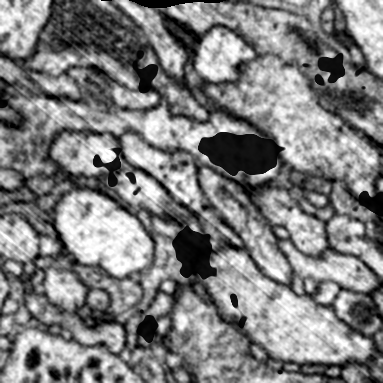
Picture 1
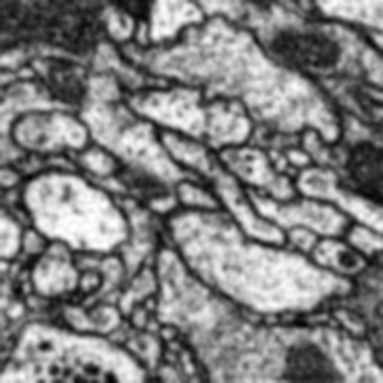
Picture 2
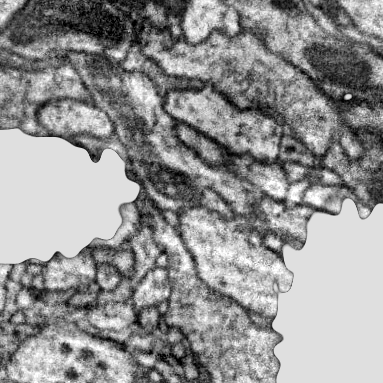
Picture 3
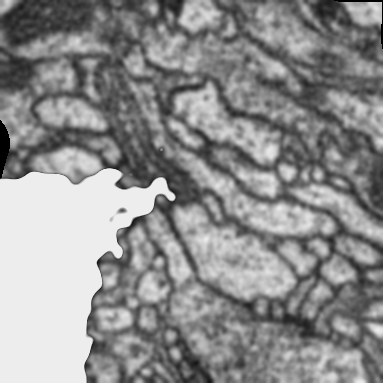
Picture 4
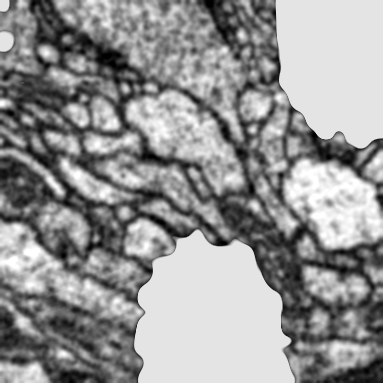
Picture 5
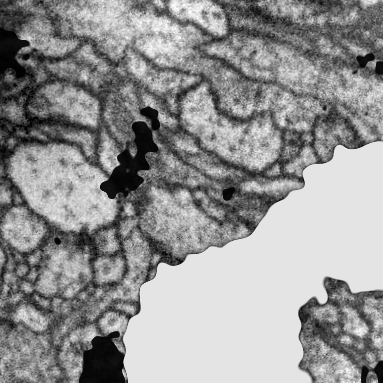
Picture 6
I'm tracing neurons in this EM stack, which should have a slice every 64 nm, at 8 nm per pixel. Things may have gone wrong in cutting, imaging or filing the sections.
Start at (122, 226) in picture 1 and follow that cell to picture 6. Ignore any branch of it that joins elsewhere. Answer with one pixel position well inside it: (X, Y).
(58, 183)

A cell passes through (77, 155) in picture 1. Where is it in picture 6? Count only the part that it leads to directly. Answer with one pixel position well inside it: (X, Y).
(59, 101)

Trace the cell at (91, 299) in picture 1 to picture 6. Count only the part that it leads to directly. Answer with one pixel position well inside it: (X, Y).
(108, 271)

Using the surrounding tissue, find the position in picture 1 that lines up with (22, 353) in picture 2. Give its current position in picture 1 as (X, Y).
(24, 360)

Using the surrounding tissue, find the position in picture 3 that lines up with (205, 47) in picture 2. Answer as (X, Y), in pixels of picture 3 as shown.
(241, 54)

